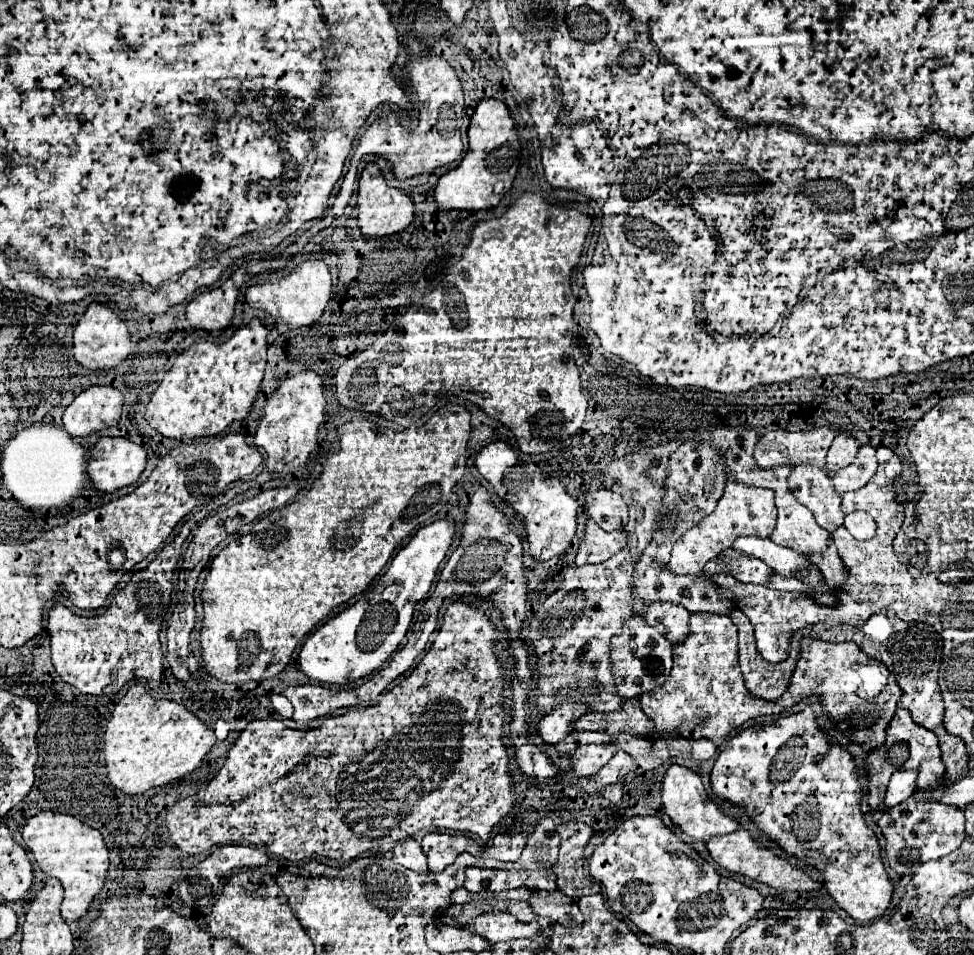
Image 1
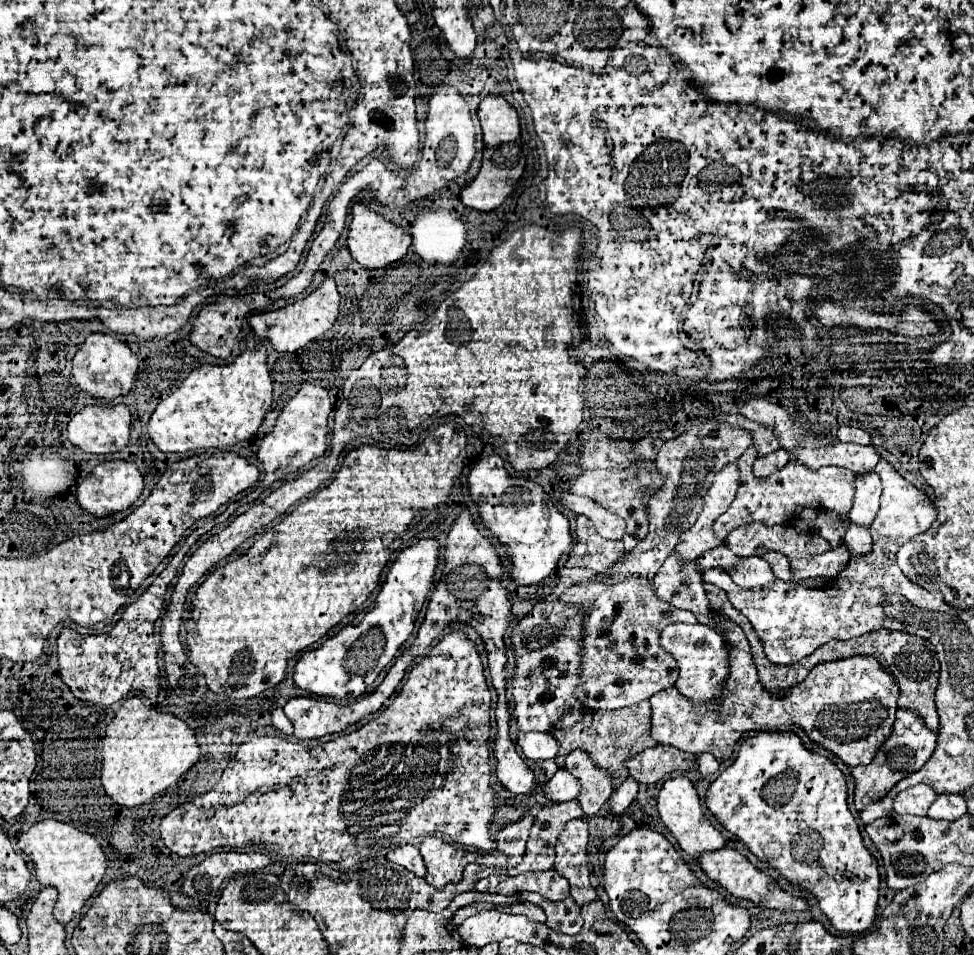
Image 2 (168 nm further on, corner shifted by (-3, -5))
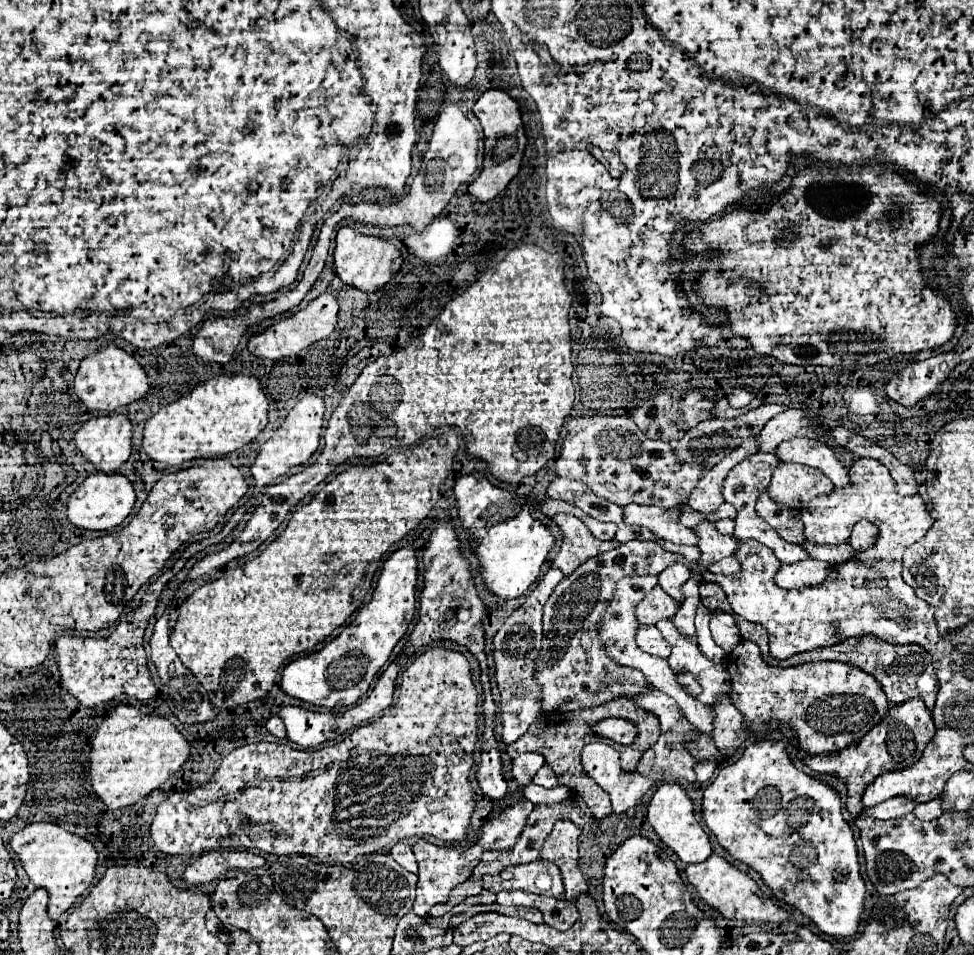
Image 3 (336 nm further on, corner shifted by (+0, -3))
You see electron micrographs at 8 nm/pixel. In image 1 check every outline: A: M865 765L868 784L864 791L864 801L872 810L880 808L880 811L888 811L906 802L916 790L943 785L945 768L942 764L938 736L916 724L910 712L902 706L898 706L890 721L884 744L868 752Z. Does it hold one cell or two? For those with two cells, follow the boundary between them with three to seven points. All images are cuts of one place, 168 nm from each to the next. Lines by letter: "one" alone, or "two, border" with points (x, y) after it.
A: two, border (917, 789), (916, 779), (918, 772), (916, 770), (897, 770), (889, 778), (879, 807)

